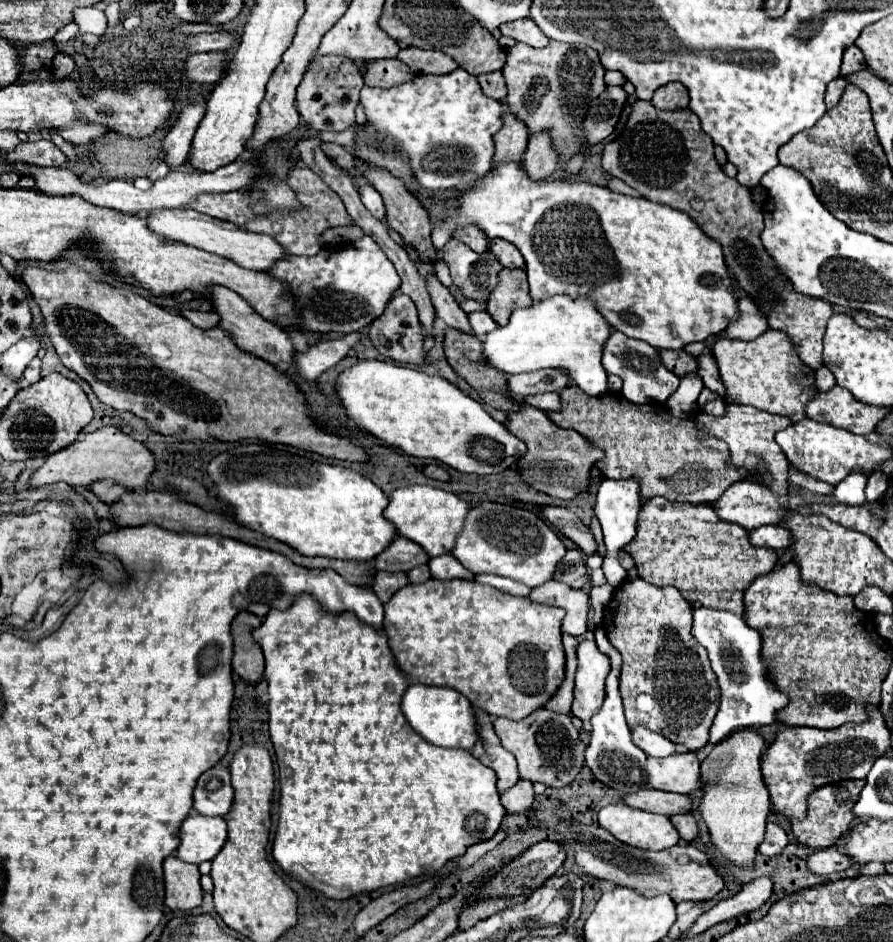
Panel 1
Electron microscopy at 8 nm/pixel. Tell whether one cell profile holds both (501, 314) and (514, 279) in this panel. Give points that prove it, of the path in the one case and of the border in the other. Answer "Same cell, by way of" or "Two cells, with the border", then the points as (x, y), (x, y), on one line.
Same cell, by way of (506, 297)

